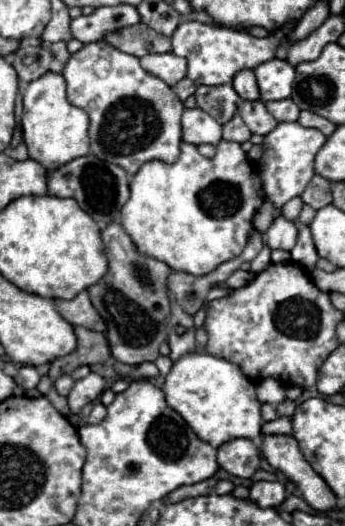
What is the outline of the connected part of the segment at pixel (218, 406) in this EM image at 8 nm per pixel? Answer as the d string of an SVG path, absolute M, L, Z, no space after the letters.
M190 352L174 362L164 382L164 394L170 408L174 408L186 424L198 434L200 440L212 448L234 438L260 436L262 416L260 402L256 398L256 386L242 370L224 358L216 358L208 352Z

